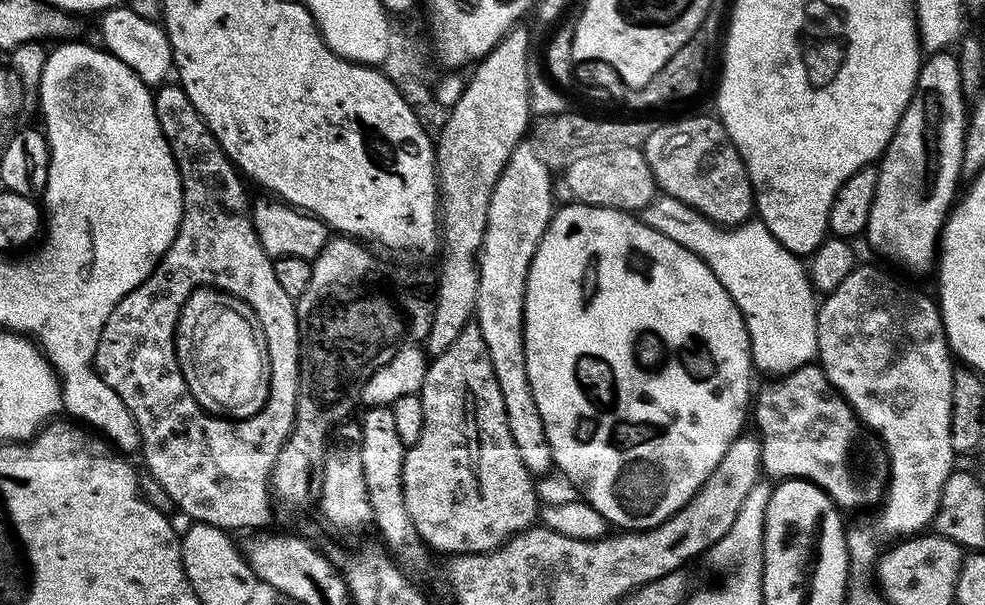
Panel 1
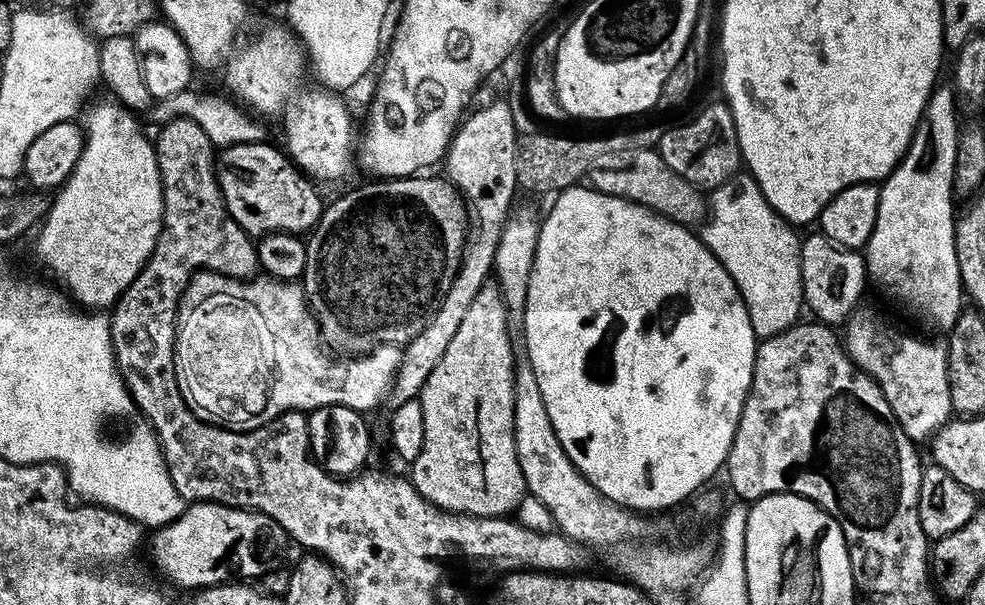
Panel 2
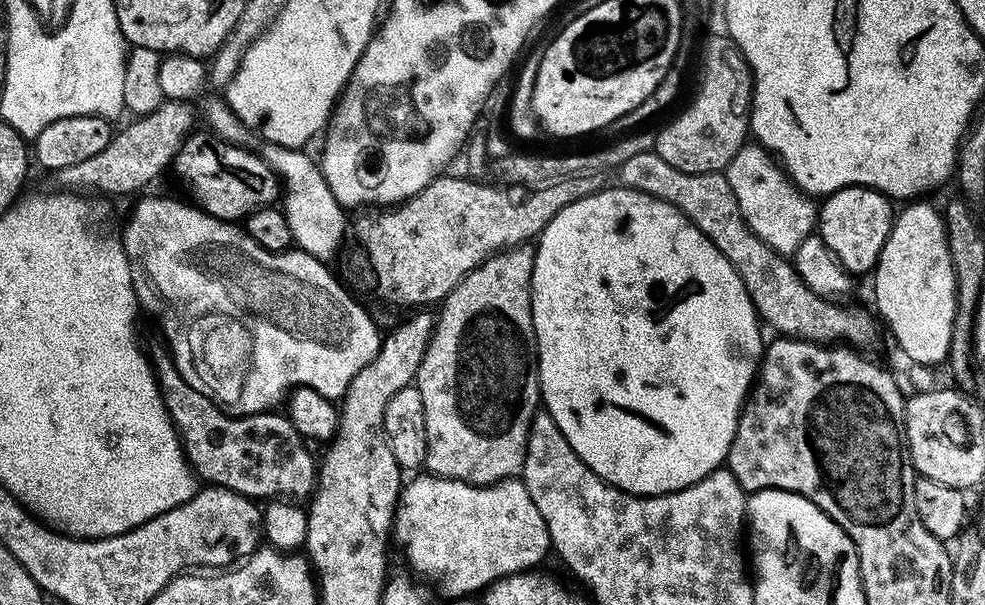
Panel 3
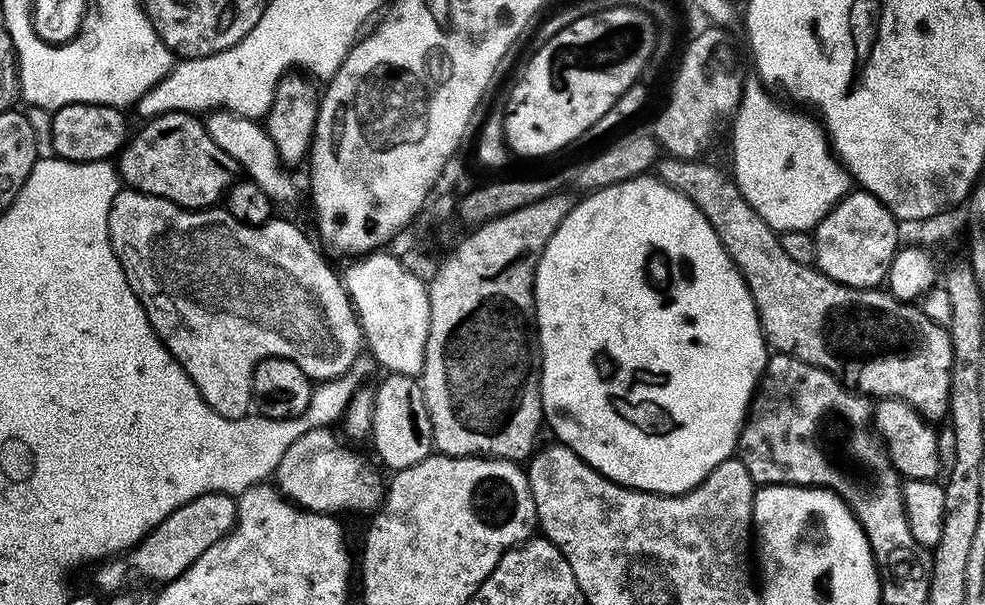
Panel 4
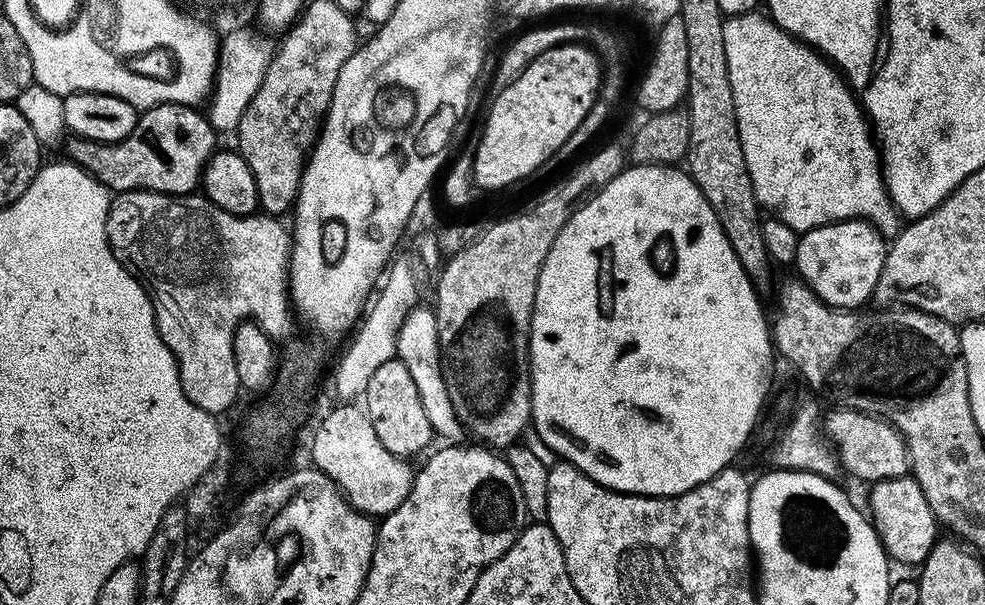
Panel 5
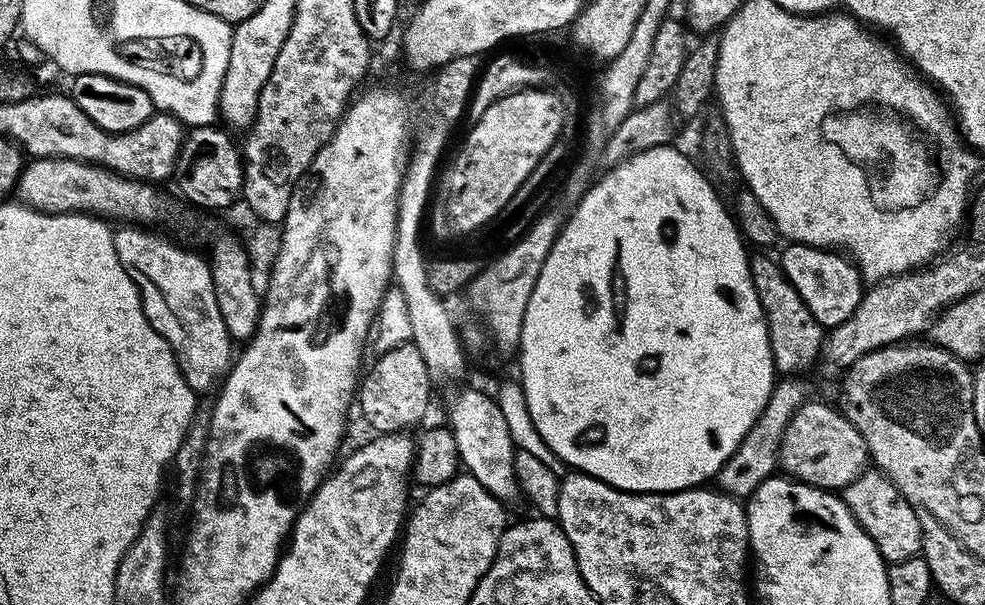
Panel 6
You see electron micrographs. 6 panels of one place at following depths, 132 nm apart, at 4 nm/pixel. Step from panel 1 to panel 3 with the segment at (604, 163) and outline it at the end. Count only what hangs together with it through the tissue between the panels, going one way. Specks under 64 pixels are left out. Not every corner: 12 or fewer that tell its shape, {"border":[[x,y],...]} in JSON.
{"border":[[654,150],[619,183],[674,206],[738,270],[765,325],[868,344],[873,313],[814,294],[750,230],[724,172],[686,174]]}

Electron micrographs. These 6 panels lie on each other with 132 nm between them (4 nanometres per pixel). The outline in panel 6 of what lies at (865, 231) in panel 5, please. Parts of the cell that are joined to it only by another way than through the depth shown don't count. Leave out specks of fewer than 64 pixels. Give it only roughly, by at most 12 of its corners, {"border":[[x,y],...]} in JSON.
{"border":[[789,243],[780,268],[820,327],[846,322],[866,291],[847,255]]}

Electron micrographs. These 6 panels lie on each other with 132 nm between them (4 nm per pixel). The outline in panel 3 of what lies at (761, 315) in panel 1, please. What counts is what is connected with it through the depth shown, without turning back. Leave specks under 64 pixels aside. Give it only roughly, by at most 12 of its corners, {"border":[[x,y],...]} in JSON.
{"border":[[745,143],[726,175],[754,235],[788,258],[818,224],[768,149]]}

